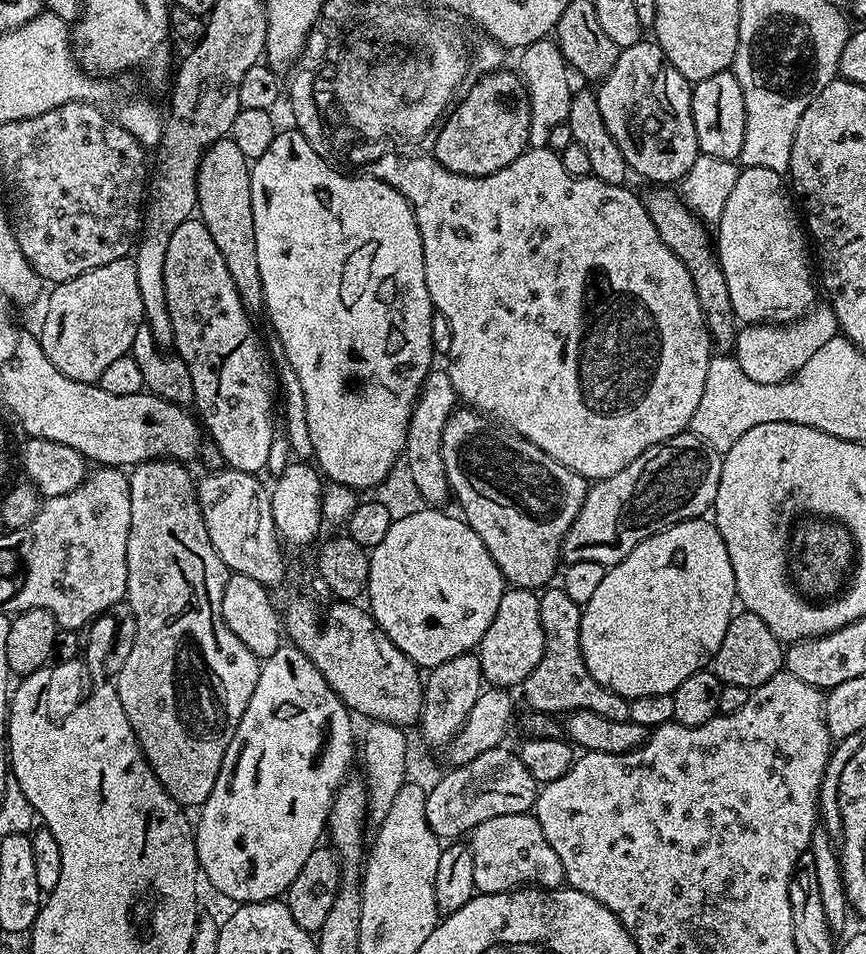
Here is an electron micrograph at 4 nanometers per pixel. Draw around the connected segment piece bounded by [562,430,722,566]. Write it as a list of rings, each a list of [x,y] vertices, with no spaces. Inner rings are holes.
[[[691,431],[679,432],[674,438],[663,440],[661,444],[650,446],[626,470],[618,470],[605,480],[597,480],[589,487],[586,498],[582,502],[582,510],[578,510],[578,518],[570,526],[564,536],[562,556],[568,564],[574,562],[598,562],[611,566],[622,562],[634,546],[638,546],[646,538],[666,530],[683,520],[694,520],[705,515],[704,512],[713,507],[718,494],[718,482],[722,478],[722,456],[702,438],[693,436]]]

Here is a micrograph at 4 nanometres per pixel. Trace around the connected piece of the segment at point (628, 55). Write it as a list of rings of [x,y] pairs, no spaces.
[[[641,42],[621,51],[618,62],[614,62],[614,70],[599,81],[595,89],[598,110],[602,110],[602,122],[606,122],[606,130],[610,130],[610,138],[618,142],[618,150],[622,150],[622,158],[626,158],[629,169],[646,179],[652,180],[656,186],[672,186],[683,180],[684,175],[694,166],[696,157],[701,155],[698,146],[698,134],[694,130],[694,114],[692,113],[692,88],[674,66],[662,54],[660,45],[655,42]]]

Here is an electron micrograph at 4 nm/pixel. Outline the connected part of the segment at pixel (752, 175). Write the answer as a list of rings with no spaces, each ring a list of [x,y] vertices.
[[[740,168],[738,182],[734,182],[730,198],[726,198],[722,218],[714,228],[714,247],[722,274],[726,274],[726,290],[730,290],[732,315],[741,325],[791,324],[811,312],[817,303],[818,284],[814,279],[810,240],[801,213],[794,203],[793,193],[781,173],[765,168]]]

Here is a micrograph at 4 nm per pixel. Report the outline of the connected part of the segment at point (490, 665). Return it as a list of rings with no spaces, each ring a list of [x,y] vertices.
[[[509,587],[498,602],[498,614],[490,622],[490,630],[480,639],[478,655],[485,681],[494,688],[509,690],[523,685],[524,680],[542,662],[544,631],[540,617],[540,597],[533,589]]]

